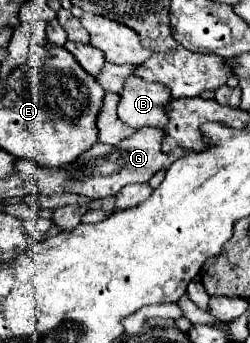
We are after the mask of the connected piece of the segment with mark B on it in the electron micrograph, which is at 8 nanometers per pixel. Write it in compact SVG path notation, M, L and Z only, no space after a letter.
M129 76L121 92L119 118L135 128L157 126L163 128L169 124L169 102L173 96L167 86L147 82L137 76Z

